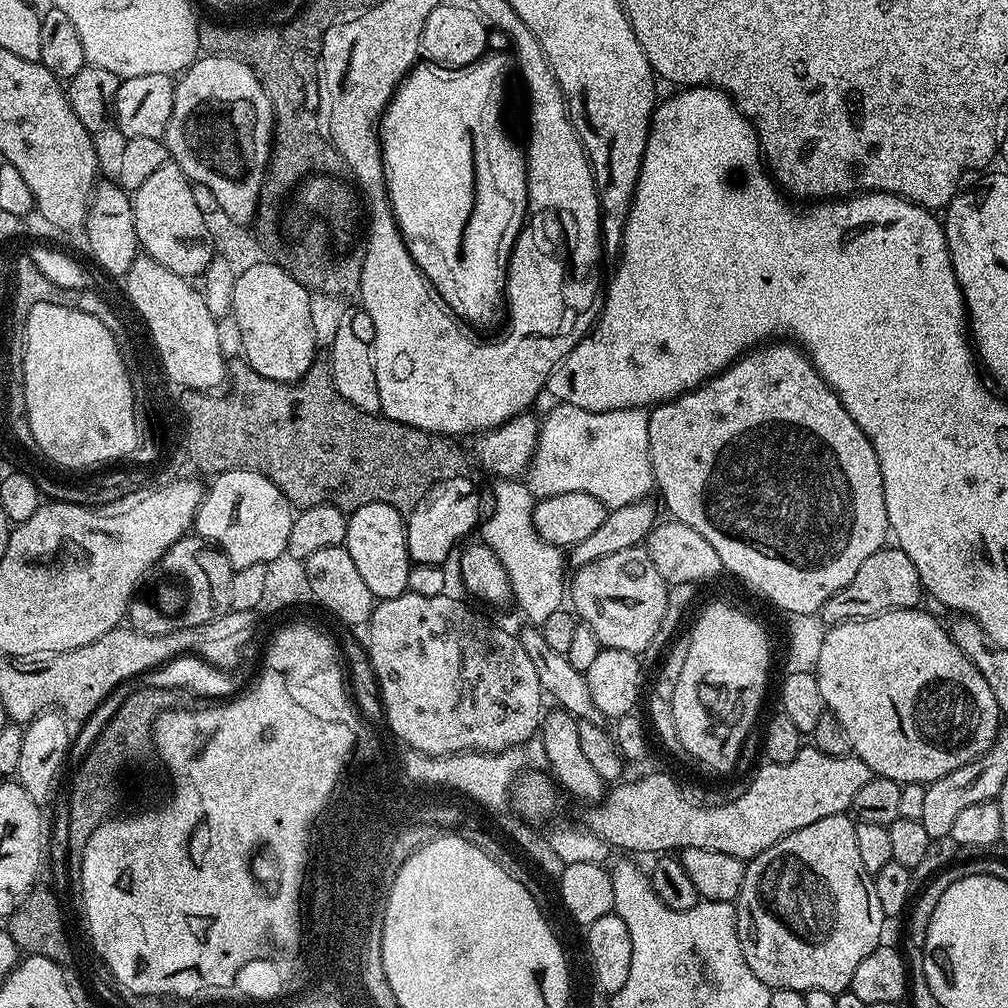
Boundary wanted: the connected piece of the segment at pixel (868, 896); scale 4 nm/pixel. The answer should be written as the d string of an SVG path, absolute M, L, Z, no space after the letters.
M848 814L818 818L818 822L810 822L810 826L802 826L802 830L794 830L762 854L747 861L740 897L734 901L738 942L742 946L742 958L746 958L746 966L750 966L750 970L754 970L754 974L758 974L758 978L762 978L762 982L766 982L768 988L789 988L802 993L806 990L830 990L839 994L851 985L854 970L858 970L862 958L866 958L866 954L870 954L875 948L881 947L880 935L884 932L886 917L882 905L878 903L878 890L874 890L873 873L868 872L866 866L862 866L862 857L858 854L858 841L854 838L855 829L853 817Z

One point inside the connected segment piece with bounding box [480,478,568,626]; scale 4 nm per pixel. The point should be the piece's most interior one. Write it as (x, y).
(539, 582)

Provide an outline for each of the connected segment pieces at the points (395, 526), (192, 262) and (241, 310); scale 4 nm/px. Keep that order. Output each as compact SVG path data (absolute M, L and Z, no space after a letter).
M370 502L370 506L362 506L348 516L348 553L350 558L354 558L358 574L362 574L366 586L370 586L370 594L377 601L398 598L408 591L410 559L407 532L399 511L393 506L383 505L382 502Z
M169 162L158 166L158 170L154 170L154 174L150 174L150 178L146 178L146 182L142 182L142 186L138 186L138 190L131 197L136 242L143 255L154 258L162 266L166 266L166 270L174 270L174 274L185 278L196 278L199 272L207 273L210 268L208 263L214 260L214 249L208 234L206 217L194 202L192 185L188 175L178 165Z
M257 262L250 266L250 270L240 272L234 282L230 316L231 319L236 319L236 328L240 331L240 344L244 347L243 359L248 361L255 372L262 374L262 378L291 384L293 380L301 380L306 370L310 370L312 361L317 359L318 345L315 340L314 326L311 325L308 292L279 264Z

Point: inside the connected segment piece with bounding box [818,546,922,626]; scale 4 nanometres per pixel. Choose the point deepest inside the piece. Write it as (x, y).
(887, 580)

